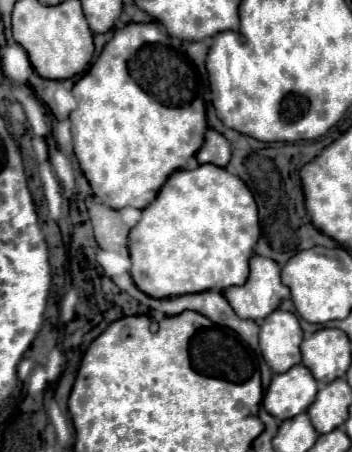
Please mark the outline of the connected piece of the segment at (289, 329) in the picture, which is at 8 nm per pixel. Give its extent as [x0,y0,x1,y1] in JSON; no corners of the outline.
[261,310,303,374]

